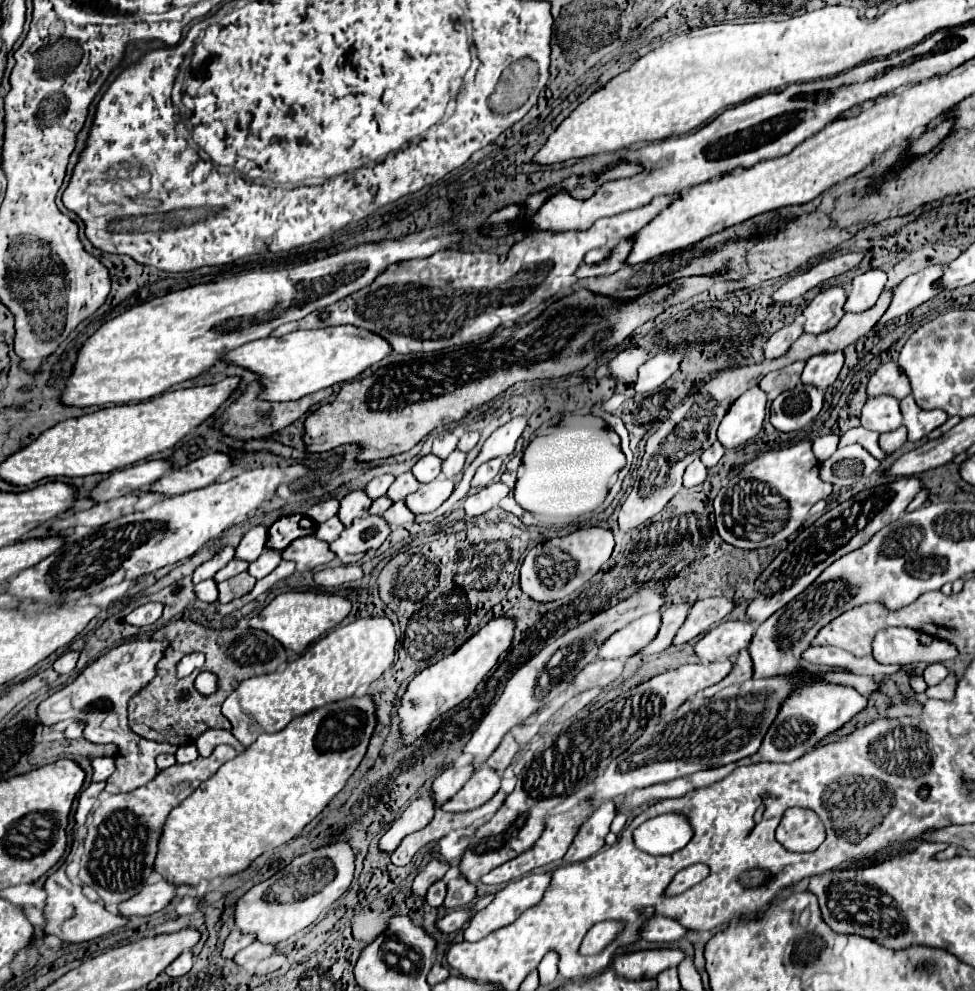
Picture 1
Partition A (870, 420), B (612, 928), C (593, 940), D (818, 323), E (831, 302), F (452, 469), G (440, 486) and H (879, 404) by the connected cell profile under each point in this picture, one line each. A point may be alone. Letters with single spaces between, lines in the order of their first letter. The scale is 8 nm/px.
A H
B C
D E
F
G

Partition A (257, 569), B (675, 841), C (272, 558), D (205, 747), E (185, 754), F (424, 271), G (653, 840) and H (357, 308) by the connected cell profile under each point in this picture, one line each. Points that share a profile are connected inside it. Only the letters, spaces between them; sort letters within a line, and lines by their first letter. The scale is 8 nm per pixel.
A C
B G
D
E
F H

